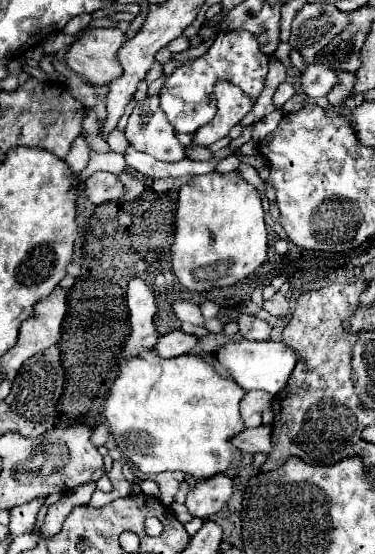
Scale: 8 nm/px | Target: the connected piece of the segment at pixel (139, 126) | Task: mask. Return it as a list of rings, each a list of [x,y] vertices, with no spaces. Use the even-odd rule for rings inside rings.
[[[145,97],[133,109],[125,135],[137,151],[159,161],[181,161],[185,157],[185,147],[179,143],[173,125],[161,111],[159,97]]]

